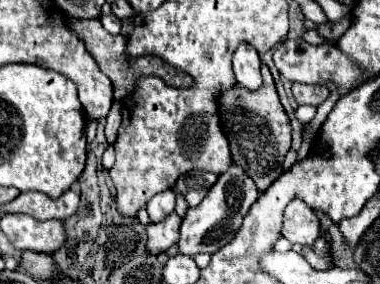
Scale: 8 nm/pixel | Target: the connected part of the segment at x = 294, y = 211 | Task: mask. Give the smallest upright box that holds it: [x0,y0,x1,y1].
[281,197,319,247]

